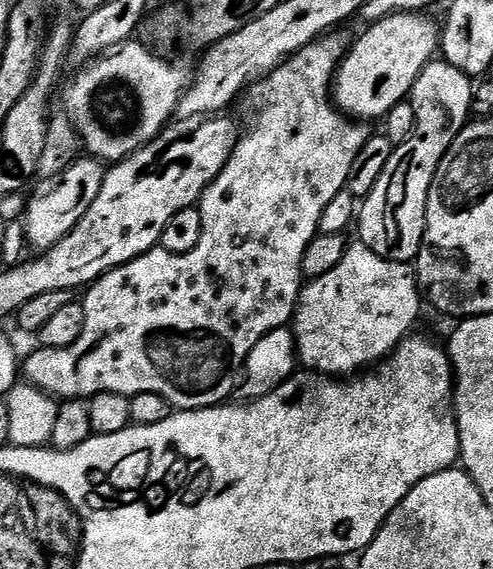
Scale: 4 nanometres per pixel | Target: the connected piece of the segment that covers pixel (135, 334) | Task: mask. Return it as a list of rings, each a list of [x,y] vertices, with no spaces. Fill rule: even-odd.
[[[326,35],[312,44],[306,45],[299,53],[288,58],[282,63],[275,73],[271,73],[269,77],[265,78],[264,86],[266,85],[266,102],[262,105],[262,110],[254,117],[254,122],[250,125],[250,130],[243,132],[238,139],[238,146],[232,151],[232,155],[228,159],[228,163],[220,171],[220,175],[216,175],[213,183],[202,192],[202,200],[200,208],[202,210],[202,234],[200,235],[200,243],[192,251],[187,253],[180,253],[177,255],[161,255],[162,257],[154,257],[153,252],[140,255],[136,259],[132,259],[128,263],[124,263],[120,267],[110,270],[104,276],[99,277],[93,285],[85,290],[86,298],[81,302],[84,307],[84,331],[80,335],[80,339],[76,339],[76,343],[72,343],[72,347],[67,349],[48,349],[45,347],[38,347],[38,350],[31,355],[30,358],[25,358],[24,361],[24,377],[29,384],[36,386],[37,389],[43,389],[45,393],[50,394],[55,399],[89,399],[98,393],[119,393],[125,397],[135,397],[141,393],[151,393],[152,395],[160,395],[167,403],[175,410],[181,411],[183,409],[208,409],[215,405],[221,405],[239,388],[240,382],[244,377],[244,370],[246,367],[246,360],[252,351],[252,347],[256,347],[256,343],[260,343],[260,339],[264,339],[264,335],[268,335],[268,331],[273,329],[280,329],[289,326],[293,322],[295,312],[298,307],[299,300],[304,288],[304,278],[302,275],[302,264],[304,263],[304,251],[308,251],[308,247],[312,243],[314,237],[319,236],[318,224],[320,223],[320,215],[324,215],[324,207],[328,207],[328,203],[332,203],[332,199],[336,199],[338,193],[343,192],[347,188],[350,172],[352,171],[352,163],[356,163],[356,155],[360,155],[360,151],[364,147],[364,143],[372,135],[371,130],[366,130],[365,124],[359,123],[357,120],[351,119],[347,114],[343,113],[338,108],[337,104],[332,100],[332,86],[336,76],[336,70],[341,65],[343,58],[348,52],[348,45],[341,41],[340,38],[334,37],[335,35]]]

